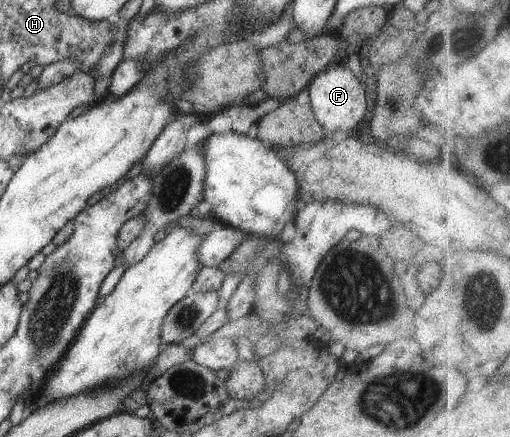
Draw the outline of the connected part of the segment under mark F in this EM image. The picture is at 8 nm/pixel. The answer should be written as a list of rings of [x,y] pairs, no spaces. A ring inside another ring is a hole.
[[[341,62],[331,65],[316,75],[307,86],[310,94],[310,107],[316,120],[324,127],[328,136],[352,134],[352,129],[361,123],[368,113],[365,89],[360,77],[356,76]]]

